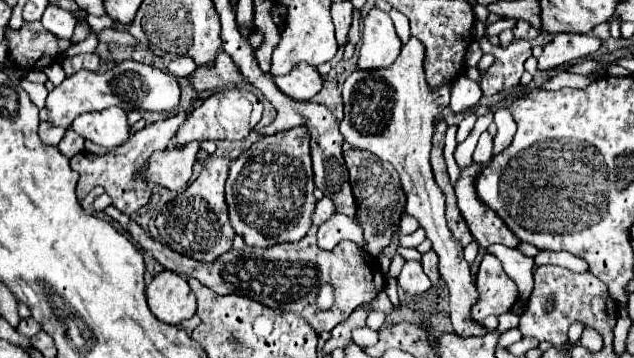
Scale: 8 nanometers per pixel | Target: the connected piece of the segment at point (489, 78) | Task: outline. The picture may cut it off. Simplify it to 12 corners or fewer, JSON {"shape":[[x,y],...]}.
{"shape":[[482,37],[483,53],[496,57],[480,79],[490,97],[514,89],[532,55],[530,43],[508,47]]}

